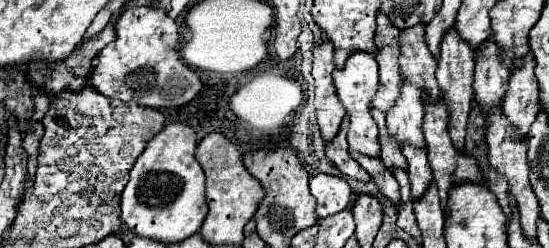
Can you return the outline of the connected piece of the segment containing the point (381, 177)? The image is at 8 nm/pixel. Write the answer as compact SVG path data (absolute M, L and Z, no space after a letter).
M350 151L350 155L370 173L370 177L376 181L380 193L384 197L388 197L394 205L398 205L400 203L400 191L398 191L398 181L394 179L392 171L386 169L378 157L370 157L370 155L362 155L362 153L354 153L354 151Z

